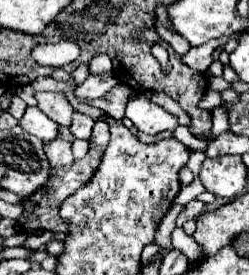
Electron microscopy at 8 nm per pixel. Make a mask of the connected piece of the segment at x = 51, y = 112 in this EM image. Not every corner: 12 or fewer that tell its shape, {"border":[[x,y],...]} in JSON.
{"border":[[36,92],[38,108],[70,126],[74,108],[62,92]]}

